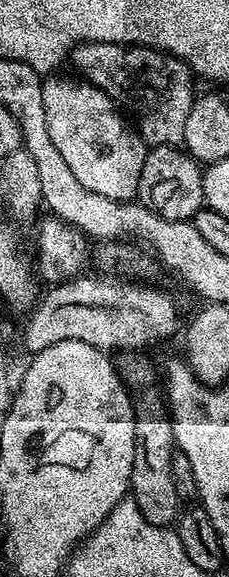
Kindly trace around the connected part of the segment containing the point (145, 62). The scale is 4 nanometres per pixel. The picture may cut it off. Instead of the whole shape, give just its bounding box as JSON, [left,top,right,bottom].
[70,42,194,147]

